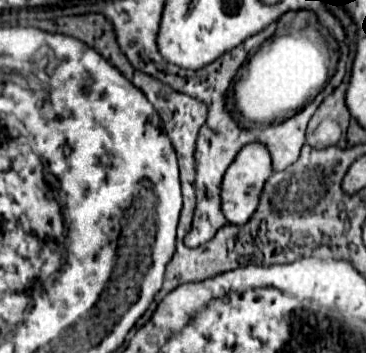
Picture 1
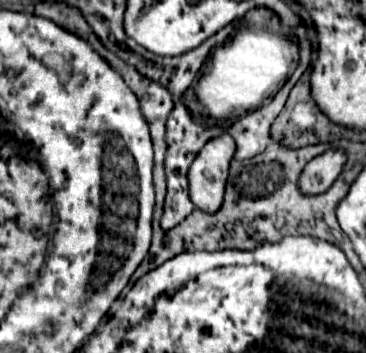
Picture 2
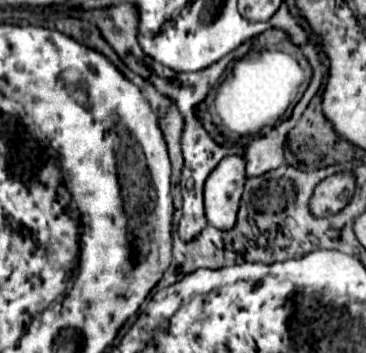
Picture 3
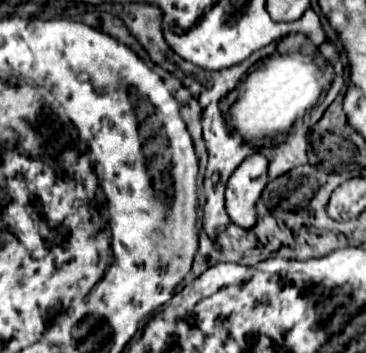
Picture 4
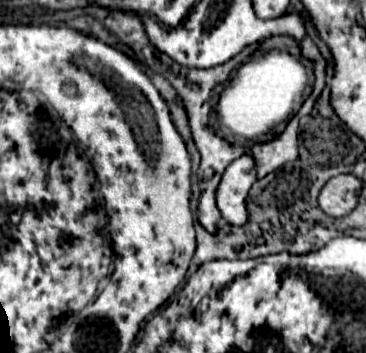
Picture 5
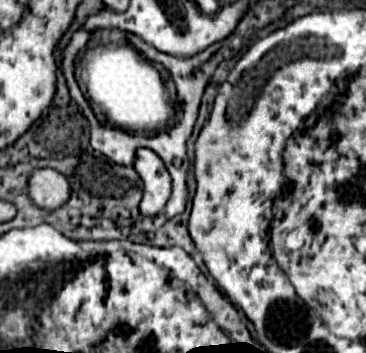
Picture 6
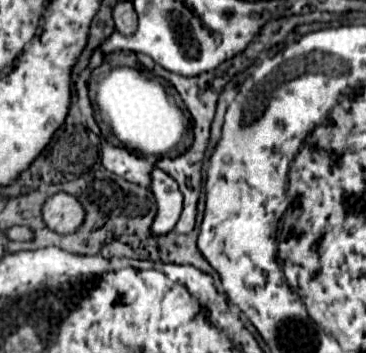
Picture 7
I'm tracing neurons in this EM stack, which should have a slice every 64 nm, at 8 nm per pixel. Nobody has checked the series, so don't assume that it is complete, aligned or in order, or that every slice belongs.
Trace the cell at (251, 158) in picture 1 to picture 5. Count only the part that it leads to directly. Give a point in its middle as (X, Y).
(231, 198)

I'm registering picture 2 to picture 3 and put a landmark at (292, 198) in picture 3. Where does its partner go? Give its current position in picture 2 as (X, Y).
(272, 182)

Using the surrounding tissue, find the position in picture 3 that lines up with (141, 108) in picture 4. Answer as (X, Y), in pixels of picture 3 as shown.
(112, 113)

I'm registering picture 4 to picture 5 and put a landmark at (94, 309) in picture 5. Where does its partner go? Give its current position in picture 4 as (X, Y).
(91, 305)

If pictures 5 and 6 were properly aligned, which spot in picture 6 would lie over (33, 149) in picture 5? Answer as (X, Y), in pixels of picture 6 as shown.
(348, 134)

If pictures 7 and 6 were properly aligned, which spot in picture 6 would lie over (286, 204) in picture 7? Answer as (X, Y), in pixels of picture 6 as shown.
(278, 187)

